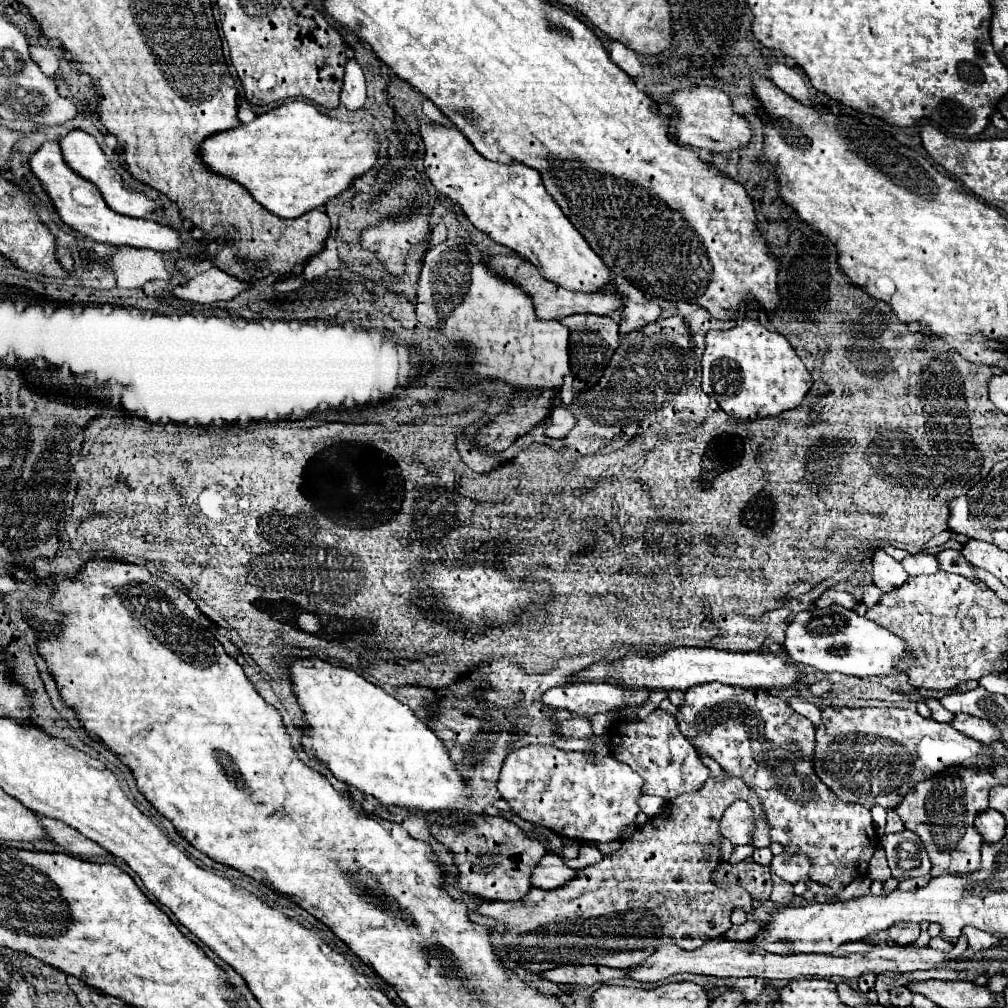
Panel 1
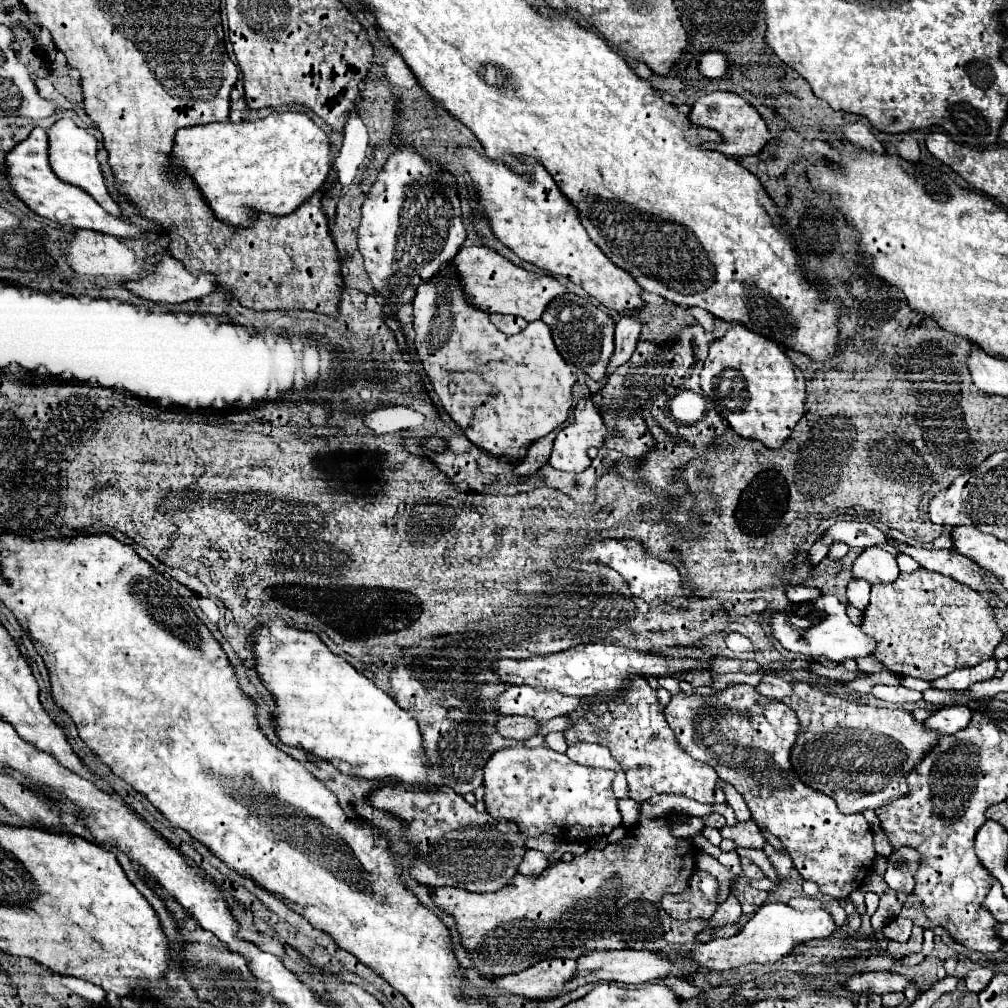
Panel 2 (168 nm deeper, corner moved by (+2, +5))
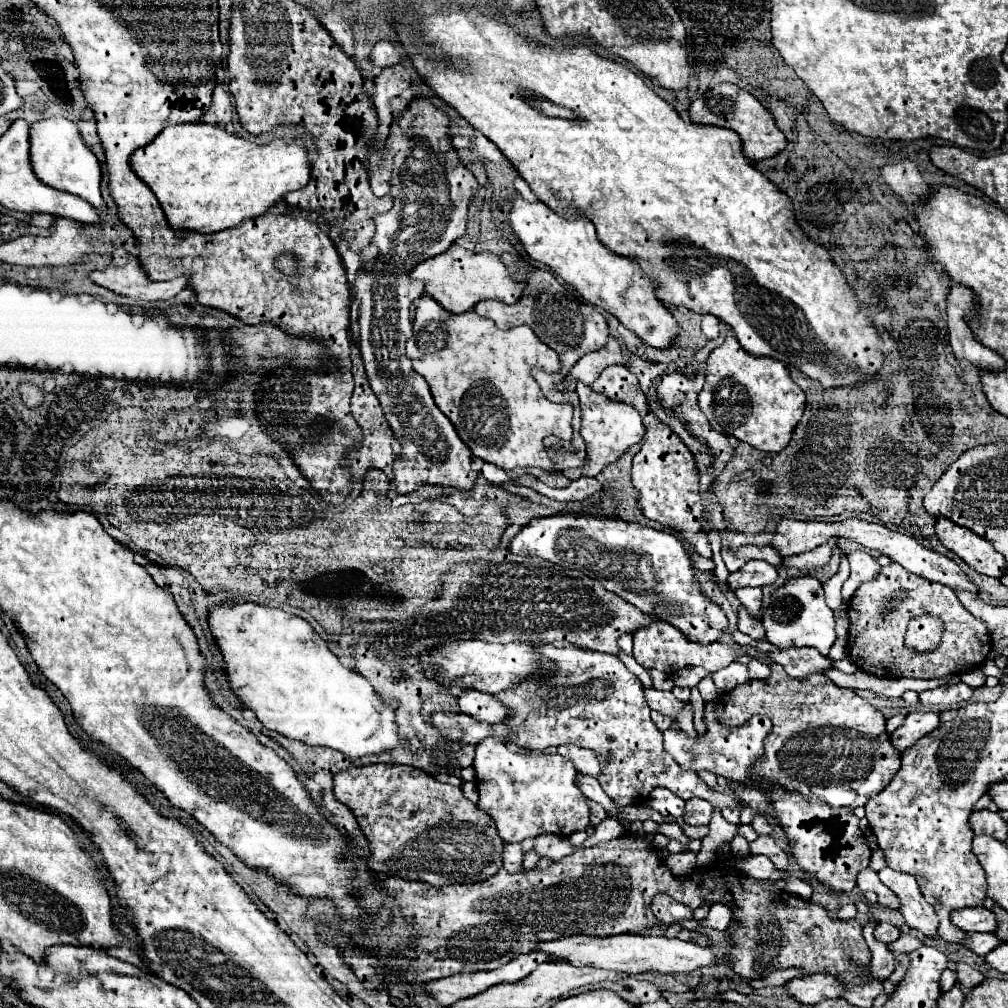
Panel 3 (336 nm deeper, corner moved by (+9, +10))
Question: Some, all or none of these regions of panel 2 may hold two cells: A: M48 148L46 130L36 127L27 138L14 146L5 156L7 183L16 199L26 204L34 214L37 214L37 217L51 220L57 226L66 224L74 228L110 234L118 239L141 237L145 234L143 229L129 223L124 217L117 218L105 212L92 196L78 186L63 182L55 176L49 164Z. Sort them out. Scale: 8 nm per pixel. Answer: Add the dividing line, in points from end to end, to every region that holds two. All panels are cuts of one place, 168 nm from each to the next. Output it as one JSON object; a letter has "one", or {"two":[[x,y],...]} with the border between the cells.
{"A":"one"}

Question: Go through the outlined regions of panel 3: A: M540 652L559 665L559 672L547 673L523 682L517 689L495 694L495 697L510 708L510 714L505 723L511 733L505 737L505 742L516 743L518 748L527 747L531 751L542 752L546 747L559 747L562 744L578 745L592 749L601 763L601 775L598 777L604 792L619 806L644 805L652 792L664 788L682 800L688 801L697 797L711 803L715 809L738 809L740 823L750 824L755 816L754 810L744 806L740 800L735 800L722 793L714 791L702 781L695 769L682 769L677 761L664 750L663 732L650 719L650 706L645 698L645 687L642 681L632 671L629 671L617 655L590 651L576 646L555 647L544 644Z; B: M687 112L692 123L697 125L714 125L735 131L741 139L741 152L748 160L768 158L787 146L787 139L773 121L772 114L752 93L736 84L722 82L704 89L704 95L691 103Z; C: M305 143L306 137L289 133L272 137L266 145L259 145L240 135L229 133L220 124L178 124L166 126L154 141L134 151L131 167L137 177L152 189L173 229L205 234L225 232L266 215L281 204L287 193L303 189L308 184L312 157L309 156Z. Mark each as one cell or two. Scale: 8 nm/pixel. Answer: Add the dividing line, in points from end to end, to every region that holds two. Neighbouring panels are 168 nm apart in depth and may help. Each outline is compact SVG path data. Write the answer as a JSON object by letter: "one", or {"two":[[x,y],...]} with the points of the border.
{"A":"one","B":"one","C":"one"}

